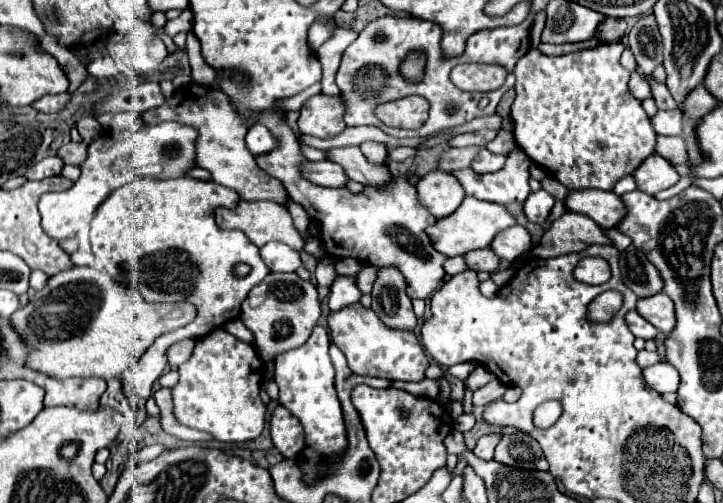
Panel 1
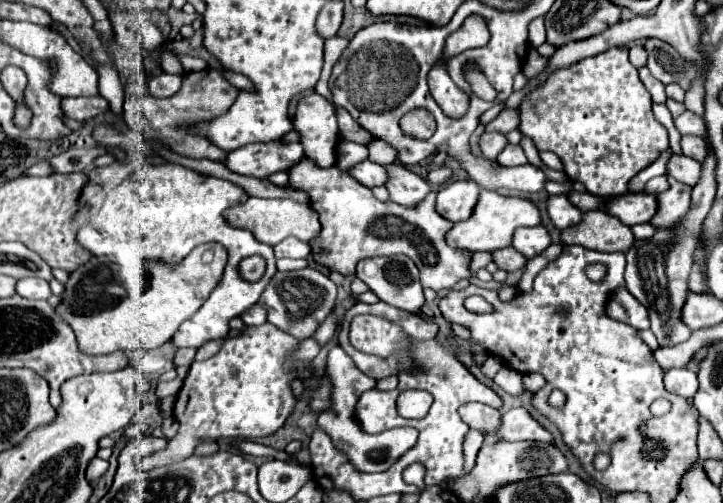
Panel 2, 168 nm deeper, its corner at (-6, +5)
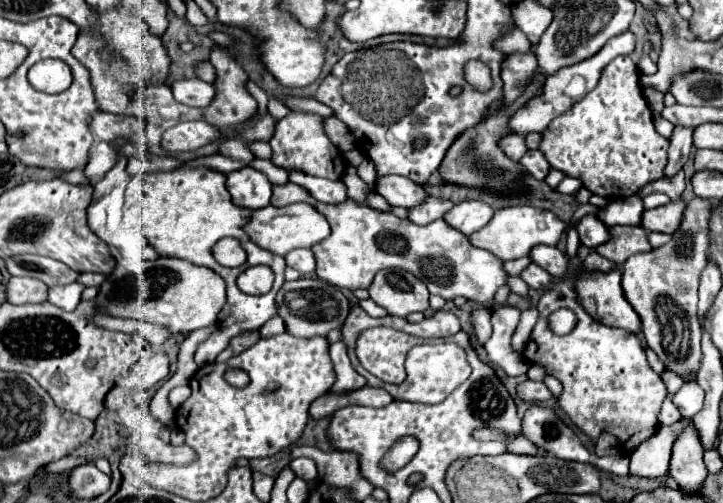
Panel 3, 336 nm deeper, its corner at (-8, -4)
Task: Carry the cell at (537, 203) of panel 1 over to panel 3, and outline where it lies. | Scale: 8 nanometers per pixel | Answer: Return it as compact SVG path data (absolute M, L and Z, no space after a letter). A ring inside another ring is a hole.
M584 216L576 230L580 234L580 242L588 248L596 248L610 238L610 228L598 216Z

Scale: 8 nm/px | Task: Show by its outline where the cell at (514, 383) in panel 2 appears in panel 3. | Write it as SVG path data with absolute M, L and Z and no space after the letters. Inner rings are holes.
M532 380L520 384L520 386L518 386L518 394L520 394L520 398L528 400L530 404L552 398L552 394L550 394L550 390L544 386L544 382L532 382Z

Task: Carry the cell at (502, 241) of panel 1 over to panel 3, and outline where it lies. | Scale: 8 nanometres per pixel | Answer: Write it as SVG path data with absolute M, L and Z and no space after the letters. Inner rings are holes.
M534 246L530 258L538 266L548 270L548 274L552 274L554 278L562 278L562 276L568 274L568 256L566 256L566 252L560 252L558 248Z

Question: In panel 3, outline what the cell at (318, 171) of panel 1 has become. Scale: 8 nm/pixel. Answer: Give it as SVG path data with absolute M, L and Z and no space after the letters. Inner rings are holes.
M388 176L376 180L376 192L382 194L392 206L402 208L416 208L420 206L430 194L424 190L424 186L404 178L404 176Z

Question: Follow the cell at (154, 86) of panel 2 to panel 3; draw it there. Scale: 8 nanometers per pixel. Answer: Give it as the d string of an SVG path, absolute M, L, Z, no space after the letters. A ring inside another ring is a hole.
M188 78L188 80L178 80L172 82L172 94L180 104L186 106L194 106L194 108L204 108L210 106L214 96L216 96L216 88L200 78Z

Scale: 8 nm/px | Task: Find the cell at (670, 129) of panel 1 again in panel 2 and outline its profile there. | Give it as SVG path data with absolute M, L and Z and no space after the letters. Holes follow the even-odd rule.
M684 111L680 117L676 117L674 125L680 131L680 135L704 135L704 121L690 111Z

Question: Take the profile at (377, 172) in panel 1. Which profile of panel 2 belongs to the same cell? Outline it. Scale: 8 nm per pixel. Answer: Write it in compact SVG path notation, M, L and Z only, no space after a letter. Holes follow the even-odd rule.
M400 163L384 165L388 173L386 189L390 193L390 199L400 205L416 205L426 197L426 193L432 191L432 185L426 183L422 177L418 177L414 171Z

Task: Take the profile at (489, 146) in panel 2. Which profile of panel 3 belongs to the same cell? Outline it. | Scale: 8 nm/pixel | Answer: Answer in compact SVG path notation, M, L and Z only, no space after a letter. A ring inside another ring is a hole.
M510 134L508 138L504 138L504 142L500 142L500 148L512 160L520 160L528 152L528 148L526 148L526 136L524 134Z

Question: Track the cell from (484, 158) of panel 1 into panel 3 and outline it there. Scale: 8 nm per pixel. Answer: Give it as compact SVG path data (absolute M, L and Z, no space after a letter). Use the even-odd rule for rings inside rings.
M530 150L522 160L520 160L522 166L526 166L526 170L536 178L536 180L544 180L546 174L550 172L550 164L548 160L544 158L544 154L540 150Z

